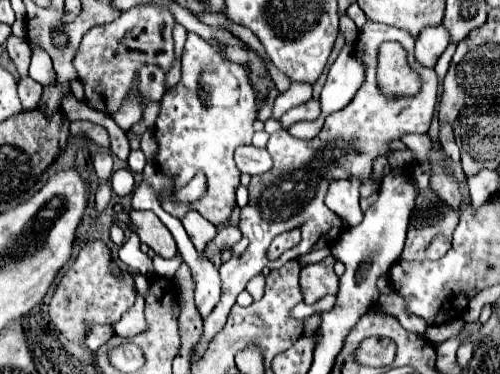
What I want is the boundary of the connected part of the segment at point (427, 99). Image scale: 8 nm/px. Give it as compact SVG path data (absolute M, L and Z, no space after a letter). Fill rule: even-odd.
M367 21L363 29L359 31L359 47L363 47L363 59L367 63L367 79L363 87L357 91L355 99L341 111L329 115L325 119L323 129L313 139L297 139L287 129L279 129L271 135L267 143L267 151L273 159L273 169L251 177L249 183L249 203L241 209L241 221L239 229L243 237L249 239L249 247L241 257L231 257L221 269L221 283L223 283L223 295L213 313L203 321L203 337L201 345L209 343L225 325L227 315L231 307L235 305L237 293L245 291L245 285L251 277L259 275L265 267L270 270L279 269L304 253L321 249L321 247L333 247L335 239L343 233L343 221L329 211L325 205L325 193L331 181L337 179L361 179L365 183L371 177L373 163L381 155L391 155L391 143L401 141L407 133L427 133L433 109L437 101L437 75L433 69L421 67L413 57L413 45L415 39L403 31L389 25L379 25L375 21ZM385 41L397 41L407 51L407 61L413 71L421 77L421 89L419 95L403 97L403 99L391 99L389 95L383 95L377 87L377 51L381 43ZM300 229L302 240L291 251L285 251L279 259L269 261L265 257L267 247L273 237L279 233Z

